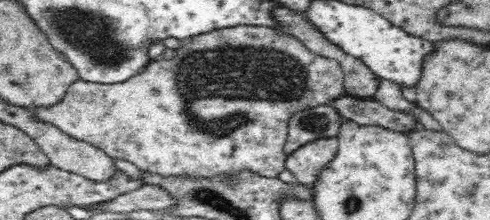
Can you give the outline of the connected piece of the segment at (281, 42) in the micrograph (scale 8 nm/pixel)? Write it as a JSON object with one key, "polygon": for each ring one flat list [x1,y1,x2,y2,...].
{"polygon":[[236,26,184,40,174,58,152,60,138,76,126,82,92,84,78,80,68,88,60,104,34,108,34,112,38,120,56,124,68,136,98,146,110,158,128,160,142,172,208,178,250,170,264,178,276,178,286,170,288,154,284,152,284,144,290,118,304,108,334,104,344,94,344,70,338,60,312,52,302,40,280,28]]}

